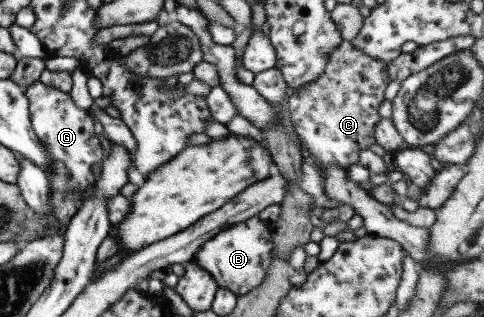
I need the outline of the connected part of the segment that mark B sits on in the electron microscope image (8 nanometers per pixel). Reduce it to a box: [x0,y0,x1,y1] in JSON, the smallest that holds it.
[192,215,272,298]

